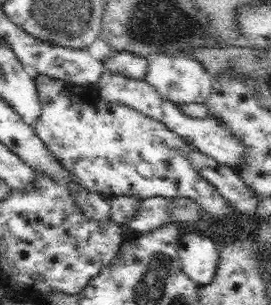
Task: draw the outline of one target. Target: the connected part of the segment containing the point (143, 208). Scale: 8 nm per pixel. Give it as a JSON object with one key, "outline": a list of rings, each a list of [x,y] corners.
{"outline":[[[149,197],[140,200],[135,218],[124,226],[126,231],[147,232],[172,222],[170,205],[171,198]]]}

